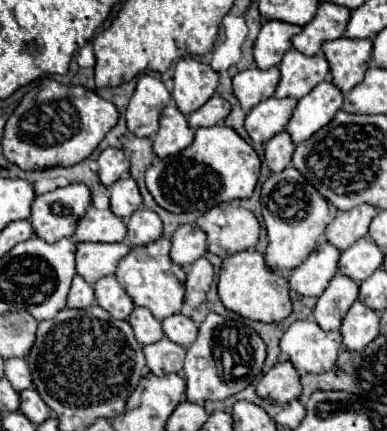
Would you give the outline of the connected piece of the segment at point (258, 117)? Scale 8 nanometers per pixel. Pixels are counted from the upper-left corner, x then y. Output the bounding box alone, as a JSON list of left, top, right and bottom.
[245,97,297,143]

